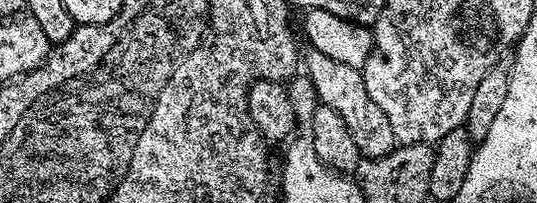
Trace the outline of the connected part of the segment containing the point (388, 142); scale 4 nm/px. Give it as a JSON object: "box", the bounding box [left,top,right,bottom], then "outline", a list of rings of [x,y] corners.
{"box":[303,50,398,158],"outline":[[[315,50],[309,53],[304,60],[305,70],[303,71],[312,80],[319,103],[330,106],[330,110],[336,111],[342,118],[342,122],[346,122],[361,157],[375,158],[394,151],[398,147],[396,135],[394,130],[390,130],[390,120],[386,118],[386,114],[382,114],[378,102],[370,98],[363,71],[343,65],[342,62],[335,61],[334,58]]]}

